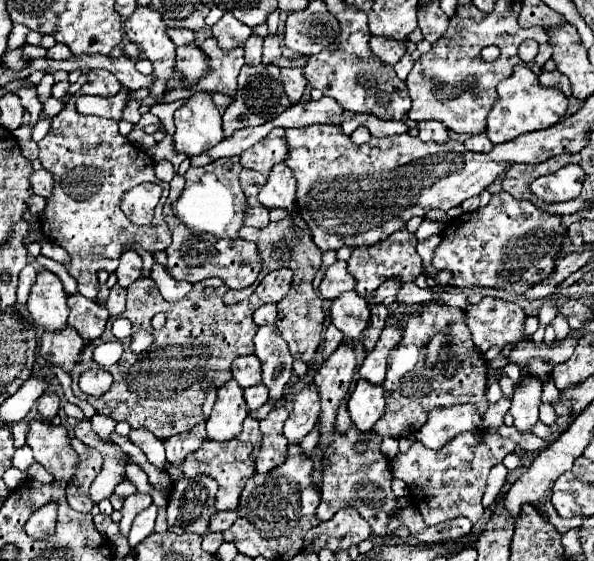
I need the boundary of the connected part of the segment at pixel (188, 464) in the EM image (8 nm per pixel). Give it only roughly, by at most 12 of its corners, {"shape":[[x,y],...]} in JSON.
{"shape":[[205,441],[171,481],[209,475],[219,483],[215,509],[233,511],[255,473],[253,445]]}

